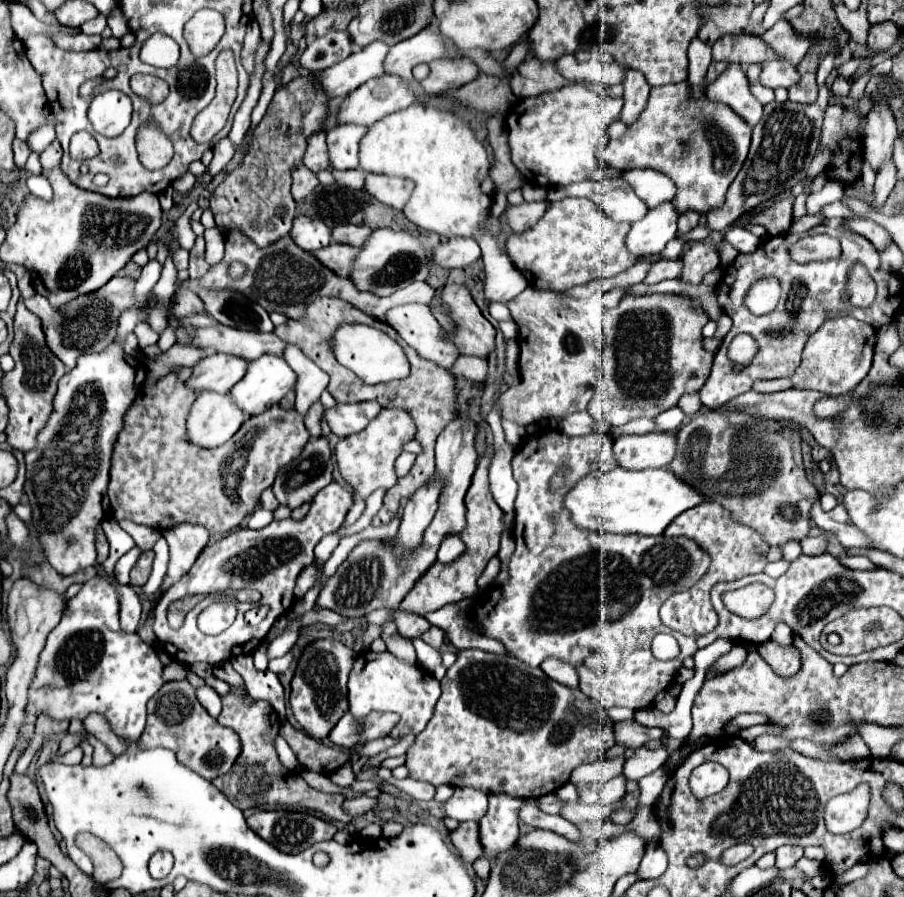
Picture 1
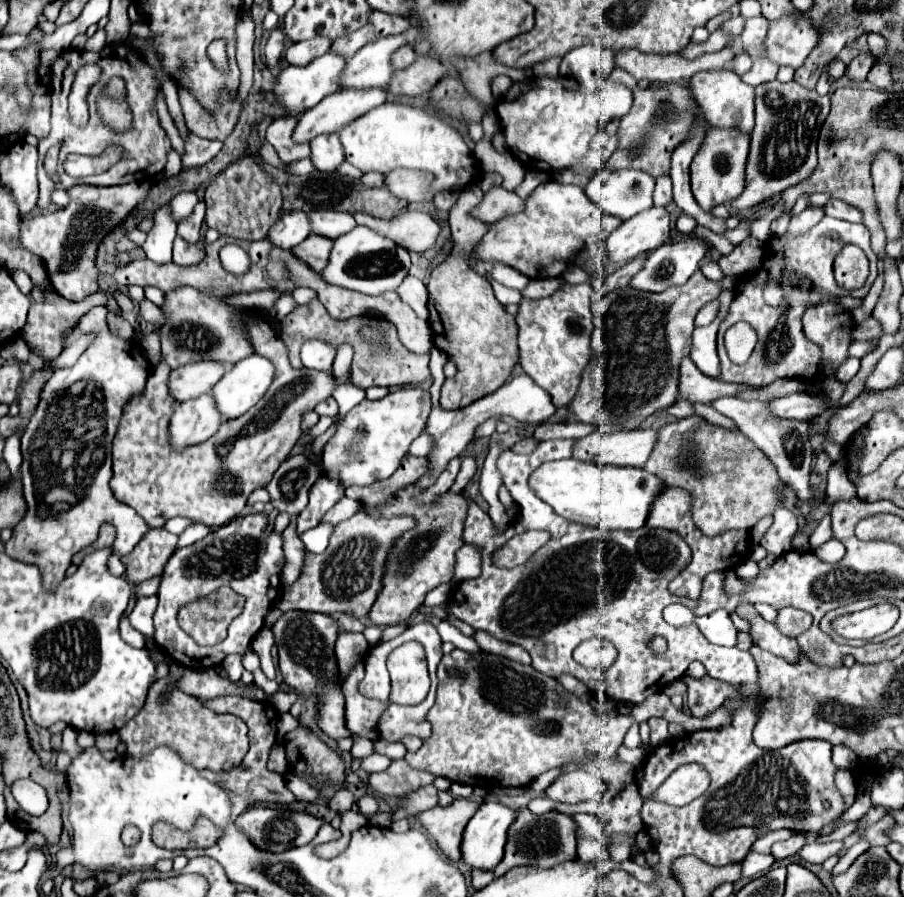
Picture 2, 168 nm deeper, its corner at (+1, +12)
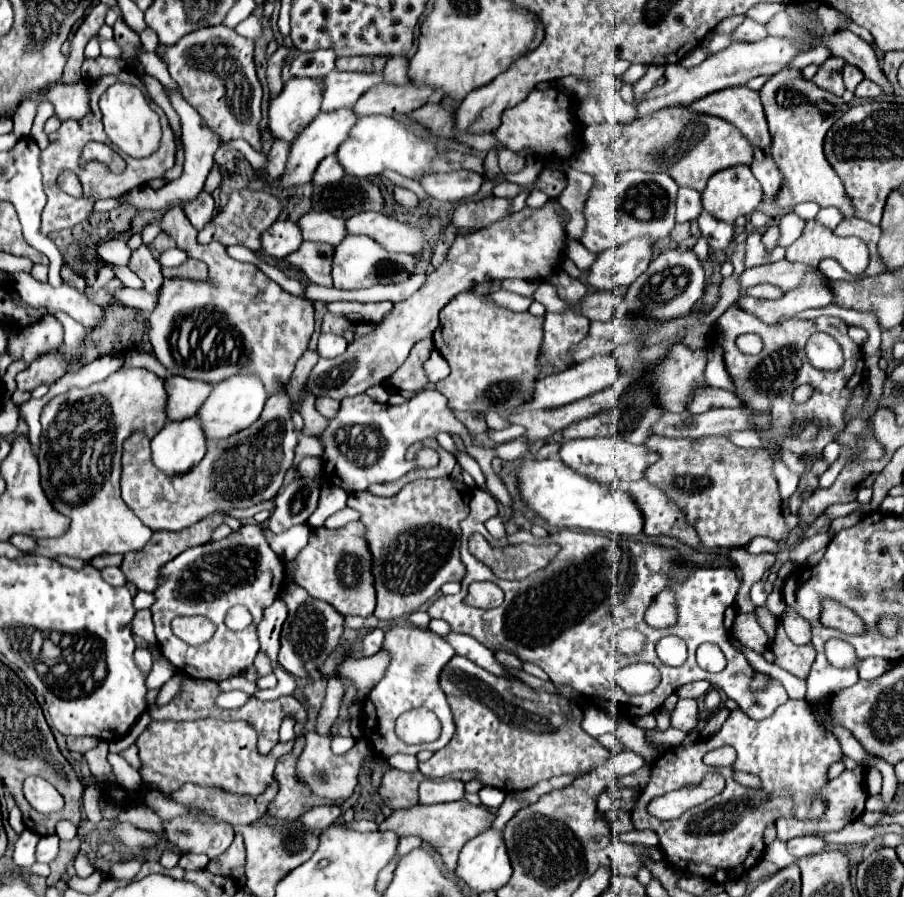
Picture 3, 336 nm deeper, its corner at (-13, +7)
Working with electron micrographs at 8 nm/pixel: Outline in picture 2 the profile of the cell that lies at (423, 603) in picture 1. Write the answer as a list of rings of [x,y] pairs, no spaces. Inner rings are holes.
[[[410,484],[398,490],[390,502],[384,502],[374,508],[366,508],[370,516],[382,516],[382,518],[394,518],[394,516],[410,516],[418,518],[418,526],[414,530],[408,530],[394,542],[394,550],[390,550],[390,558],[386,558],[386,578],[382,578],[382,594],[378,594],[378,602],[370,608],[368,618],[378,626],[388,624],[400,624],[410,618],[414,610],[418,610],[424,604],[424,596],[436,588],[438,584],[452,582],[454,578],[454,562],[456,562],[456,550],[464,544],[462,542],[462,530],[464,530],[464,518],[466,518],[466,500],[461,494],[446,492],[436,498],[430,504],[416,504],[414,496],[422,494],[424,488]]]

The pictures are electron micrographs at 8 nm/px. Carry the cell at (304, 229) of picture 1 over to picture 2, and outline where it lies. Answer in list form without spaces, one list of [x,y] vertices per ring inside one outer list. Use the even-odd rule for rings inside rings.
[[[302,210],[294,212],[282,212],[278,216],[278,222],[270,226],[268,240],[278,248],[294,248],[310,234],[310,220]]]

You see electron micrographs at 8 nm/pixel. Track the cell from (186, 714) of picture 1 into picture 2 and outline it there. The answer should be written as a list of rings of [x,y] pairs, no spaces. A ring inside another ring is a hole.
[[[172,662],[170,676],[154,682],[148,690],[146,706],[142,706],[138,718],[126,722],[126,726],[118,732],[120,740],[126,744],[126,754],[142,758],[142,754],[146,754],[146,750],[154,750],[154,746],[172,746],[174,752],[182,754],[184,762],[190,762],[190,766],[198,770],[208,768],[214,772],[226,772],[240,766],[246,756],[246,724],[238,716],[212,712],[196,698],[178,690],[170,678],[176,678],[182,672],[184,666]]]

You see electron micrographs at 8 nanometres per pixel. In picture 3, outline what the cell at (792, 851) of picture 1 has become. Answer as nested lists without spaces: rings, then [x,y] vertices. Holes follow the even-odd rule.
[[[796,837],[796,839],[790,839],[788,843],[788,851],[790,855],[794,855],[796,859],[802,859],[802,857],[810,857],[810,855],[816,855],[824,849],[824,839],[820,837]]]

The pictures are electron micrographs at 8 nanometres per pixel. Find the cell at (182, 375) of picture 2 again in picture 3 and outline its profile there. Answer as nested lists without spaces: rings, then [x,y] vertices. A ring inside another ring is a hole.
[[[168,375],[164,381],[164,387],[168,393],[168,419],[180,421],[200,411],[202,403],[208,399],[214,385],[208,381]]]

